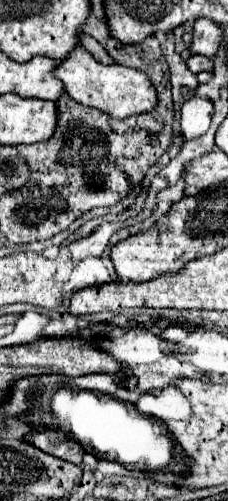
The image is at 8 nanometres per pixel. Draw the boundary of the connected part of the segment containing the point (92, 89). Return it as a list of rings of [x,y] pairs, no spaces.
[[[81,46],[75,48],[63,64],[55,70],[57,78],[63,80],[67,94],[77,100],[83,106],[93,106],[103,112],[107,112],[113,118],[129,118],[139,116],[145,112],[151,112],[157,108],[157,94],[151,78],[147,78],[147,72],[127,68],[127,66],[105,66],[97,62],[87,50]]]

